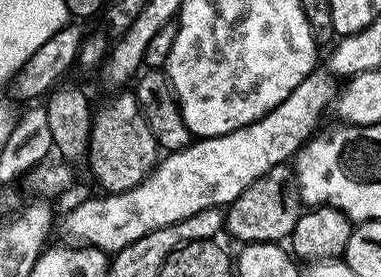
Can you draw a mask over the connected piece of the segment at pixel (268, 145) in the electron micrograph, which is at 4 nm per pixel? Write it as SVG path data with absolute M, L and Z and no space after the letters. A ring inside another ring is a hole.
M314 71L305 76L303 83L279 103L267 115L263 115L255 123L247 127L232 129L230 133L218 133L211 137L194 140L186 149L174 153L166 152L153 170L135 187L122 193L110 193L101 197L93 197L90 201L81 201L65 218L60 218L59 229L66 237L66 242L77 247L102 249L106 255L117 253L123 247L135 243L135 239L143 239L143 235L151 235L151 231L159 231L159 227L167 227L176 221L187 219L204 209L228 207L259 175L271 171L271 167L284 165L300 150L301 146L314 134L313 128L317 120L325 113L325 108L334 104L339 92L338 82L328 71Z

